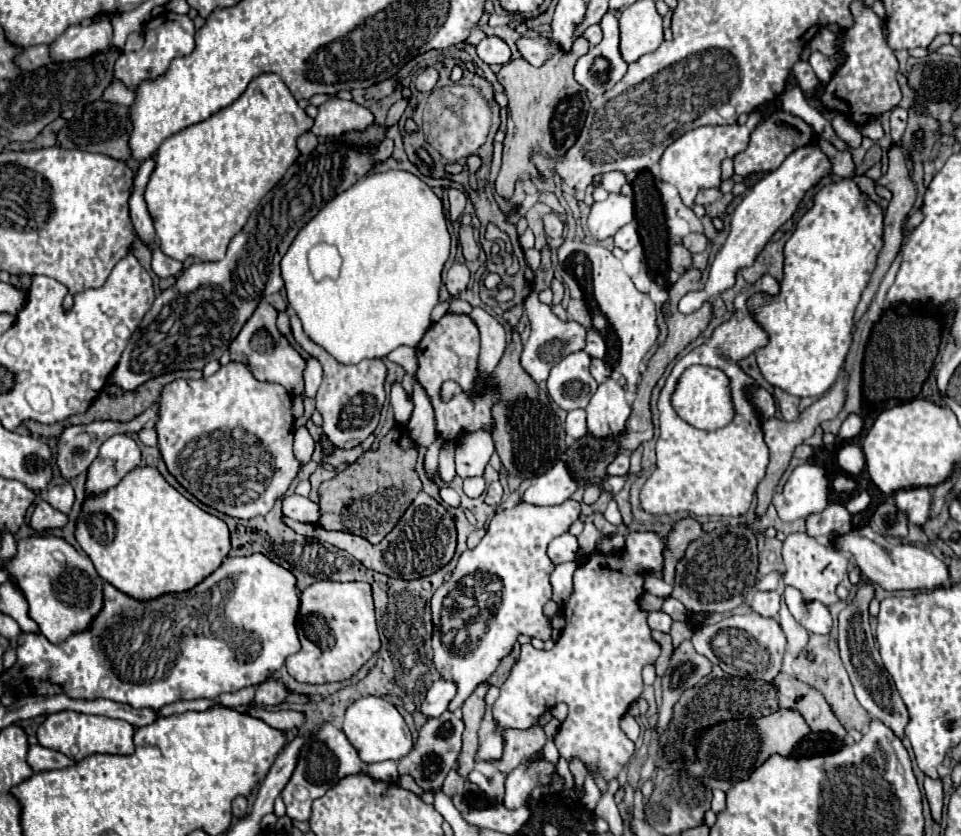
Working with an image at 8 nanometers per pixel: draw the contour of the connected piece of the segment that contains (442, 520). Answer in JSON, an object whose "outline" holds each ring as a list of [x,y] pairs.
{"outline":[[[420,492],[416,500],[408,506],[400,522],[394,526],[394,530],[380,542],[370,544],[368,540],[348,534],[348,532],[328,532],[320,524],[300,524],[290,518],[282,518],[286,526],[290,526],[294,532],[302,536],[310,536],[322,542],[328,542],[348,554],[352,554],[358,562],[362,562],[366,568],[374,572],[382,572],[390,578],[402,578],[402,580],[416,580],[422,576],[430,576],[444,568],[456,550],[456,518],[450,514],[442,504],[438,504],[432,496],[426,492]]]}

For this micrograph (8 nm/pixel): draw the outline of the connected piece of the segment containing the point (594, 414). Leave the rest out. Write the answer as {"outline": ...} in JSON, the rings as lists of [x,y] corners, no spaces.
{"outline":[[[612,378],[602,382],[592,400],[588,402],[586,414],[588,414],[588,430],[594,436],[604,438],[620,434],[630,416],[630,406],[626,402],[624,388]]]}

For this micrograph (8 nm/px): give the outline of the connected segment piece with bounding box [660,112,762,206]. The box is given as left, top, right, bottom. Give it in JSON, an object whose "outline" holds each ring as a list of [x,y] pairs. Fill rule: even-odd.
{"outline":[[[752,112],[744,126],[700,126],[684,136],[680,136],[674,144],[670,144],[660,160],[660,176],[664,182],[674,184],[680,190],[682,202],[686,206],[694,206],[696,192],[700,188],[718,188],[720,186],[720,162],[728,156],[734,158],[748,146],[750,132],[762,120],[760,112]]]}

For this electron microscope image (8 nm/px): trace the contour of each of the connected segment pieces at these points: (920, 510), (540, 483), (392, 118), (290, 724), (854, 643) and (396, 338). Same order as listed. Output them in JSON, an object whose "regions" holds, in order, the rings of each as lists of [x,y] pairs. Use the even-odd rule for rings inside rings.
{"regions":[[[[926,486],[898,490],[894,494],[896,506],[908,514],[908,520],[916,526],[922,526],[930,516],[930,490]]],[[[564,462],[554,464],[546,474],[538,476],[532,486],[524,492],[522,500],[524,504],[534,504],[534,506],[552,506],[552,504],[562,504],[568,500],[578,488],[578,482],[570,476],[568,468]]],[[[400,98],[396,104],[392,104],[392,108],[390,108],[390,112],[388,112],[386,126],[390,126],[390,124],[396,124],[396,122],[400,120],[400,116],[402,116],[402,112],[404,112],[406,104],[408,104],[408,100],[406,100],[406,98]]],[[[248,706],[246,712],[254,718],[264,720],[266,724],[270,724],[272,728],[278,728],[278,730],[294,730],[294,728],[302,726],[302,722],[304,722],[304,714],[294,712],[294,710],[272,712],[272,710],[266,710],[266,708],[260,708],[260,706]]],[[[864,580],[864,582],[858,584],[858,590],[856,590],[854,598],[840,612],[840,616],[838,616],[838,622],[840,622],[840,636],[838,636],[840,658],[842,658],[842,664],[844,664],[850,680],[852,680],[854,694],[856,694],[858,702],[864,706],[864,710],[872,718],[878,718],[886,726],[890,726],[896,732],[896,736],[906,740],[904,726],[908,724],[908,712],[906,712],[906,706],[904,706],[902,698],[898,696],[898,690],[894,688],[894,682],[892,682],[890,674],[886,672],[886,668],[880,660],[876,640],[874,640],[872,628],[870,628],[868,606],[870,606],[872,598],[874,598],[874,586],[872,586],[872,582]]],[[[388,170],[360,178],[352,188],[330,200],[292,240],[282,258],[280,272],[288,304],[302,320],[306,336],[338,362],[358,364],[364,358],[384,358],[398,346],[418,346],[432,324],[430,312],[439,302],[442,266],[448,254],[450,234],[440,198],[418,176],[402,170]],[[320,242],[338,246],[342,254],[344,264],[336,280],[316,282],[308,268],[308,250]]]]}

